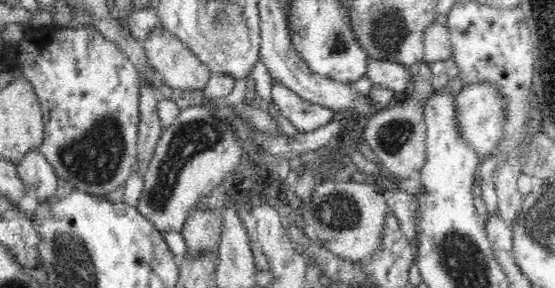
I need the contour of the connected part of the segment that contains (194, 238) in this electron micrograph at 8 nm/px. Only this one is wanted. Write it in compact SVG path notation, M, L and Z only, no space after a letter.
M193 210L181 230L187 246L187 257L217 253L222 235L222 215L213 210Z

